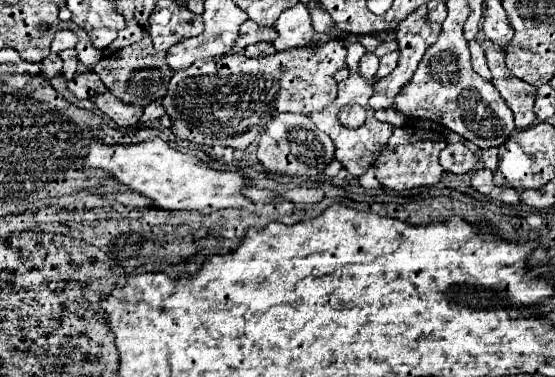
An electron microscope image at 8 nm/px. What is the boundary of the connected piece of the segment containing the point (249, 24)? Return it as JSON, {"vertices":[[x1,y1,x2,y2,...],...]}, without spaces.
{"vertices":[[248,19,240,25,240,35,236,39,236,47,244,49,244,47,248,47,252,43,260,43,260,41,272,43,276,37,278,37,278,33,276,33,274,27,260,27,260,25,256,25,254,21]]}

